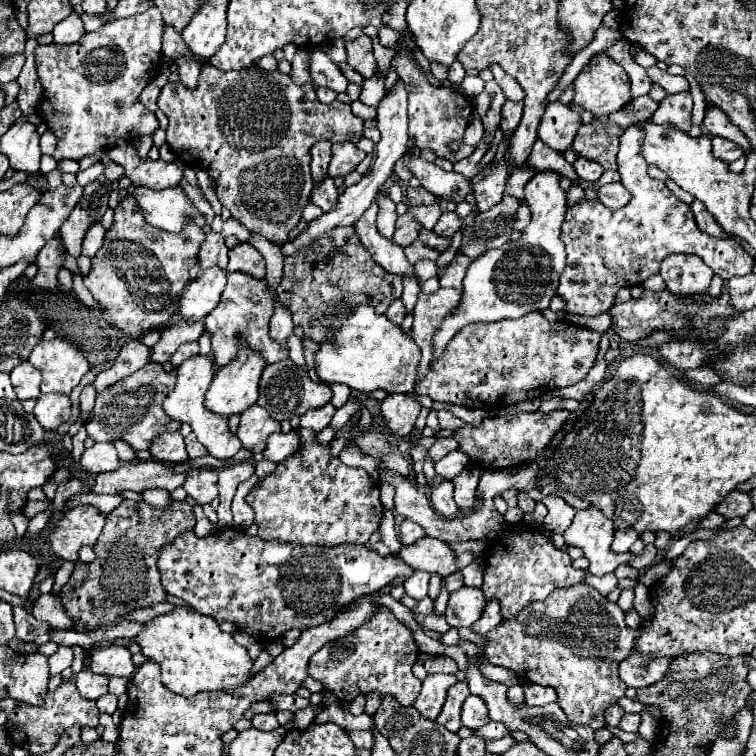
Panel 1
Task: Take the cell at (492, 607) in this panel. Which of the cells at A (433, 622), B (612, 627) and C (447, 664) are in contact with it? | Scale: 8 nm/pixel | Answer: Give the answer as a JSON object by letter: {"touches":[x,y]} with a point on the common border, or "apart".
{"A":"apart","B":{"touches":[494,626]},"C":"apart"}

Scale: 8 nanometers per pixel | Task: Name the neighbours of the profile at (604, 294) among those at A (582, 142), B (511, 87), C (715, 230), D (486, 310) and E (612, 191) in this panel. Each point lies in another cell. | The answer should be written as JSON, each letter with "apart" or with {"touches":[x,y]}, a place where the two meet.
{"A":{"touches":[618,150]},"B":"apart","C":{"touches":[701,229]},"D":{"touches":[565,250]},"E":{"touches":[621,207]}}

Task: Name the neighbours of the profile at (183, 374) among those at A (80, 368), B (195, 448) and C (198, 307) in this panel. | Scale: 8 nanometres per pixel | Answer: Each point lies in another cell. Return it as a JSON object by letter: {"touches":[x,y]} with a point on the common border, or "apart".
{"A":"apart","B":{"touches":[200,442]},"C":"apart"}

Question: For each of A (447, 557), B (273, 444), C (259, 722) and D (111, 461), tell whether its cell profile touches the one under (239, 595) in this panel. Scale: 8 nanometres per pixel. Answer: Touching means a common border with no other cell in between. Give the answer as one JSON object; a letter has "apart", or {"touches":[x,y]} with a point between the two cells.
{"A":{"touches":[406,562]},"B":"apart","C":"apart","D":"apart"}

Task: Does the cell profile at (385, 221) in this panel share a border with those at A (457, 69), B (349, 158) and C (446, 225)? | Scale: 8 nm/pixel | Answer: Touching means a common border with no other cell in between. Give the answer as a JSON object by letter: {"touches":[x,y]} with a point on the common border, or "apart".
{"A":"apart","B":"apart","C":"apart"}

